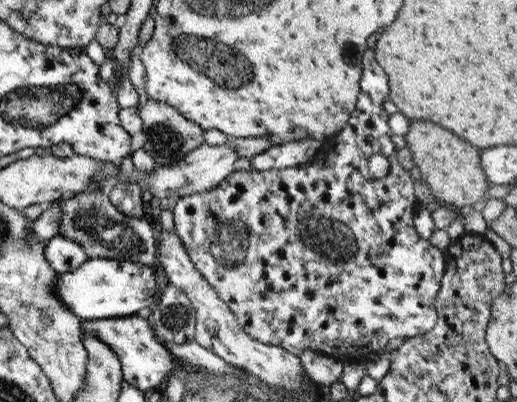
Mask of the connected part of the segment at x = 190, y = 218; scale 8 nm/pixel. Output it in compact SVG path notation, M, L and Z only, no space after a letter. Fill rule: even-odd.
M365 50L363 54L363 72L361 72L361 88L356 99L355 109L351 112L347 123L337 134L333 135L316 154L311 162L285 168L267 170L231 171L223 180L219 180L213 188L205 192L181 196L171 201L175 234L179 236L183 248L195 270L209 283L233 313L236 323L245 334L263 344L281 347L295 357L304 350L313 350L343 362L355 362L371 353L383 353L385 345L391 338L411 339L424 332L429 332L437 320L435 312L435 295L439 290L439 282L444 272L444 251L434 247L427 240L422 240L413 225L413 214L419 202L413 194L411 175L397 162L397 149L391 142L391 129L387 125L388 114L383 110L383 102L387 98L387 76L373 60L373 50ZM372 155L383 156L389 162L387 175L375 178L369 172L367 161Z

